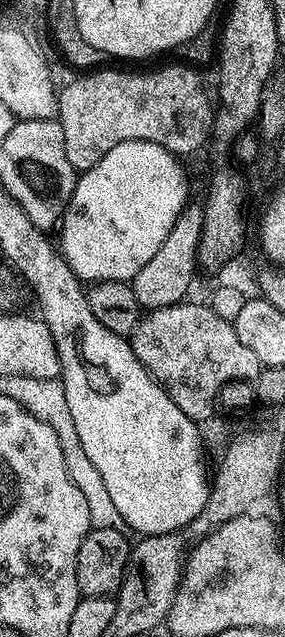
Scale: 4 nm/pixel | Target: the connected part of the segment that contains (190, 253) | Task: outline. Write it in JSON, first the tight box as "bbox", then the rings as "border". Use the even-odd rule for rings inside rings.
{"bbox":[129,204,203,312],"border":[[[188,204],[171,223],[169,236],[165,236],[165,244],[157,248],[157,253],[151,257],[149,264],[137,272],[129,285],[133,296],[137,296],[137,304],[147,312],[176,306],[188,297],[191,281],[195,278],[199,260],[199,245],[203,235],[203,206]]]}

